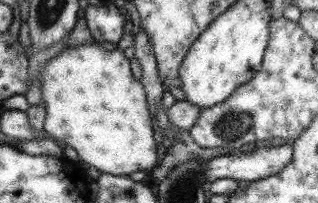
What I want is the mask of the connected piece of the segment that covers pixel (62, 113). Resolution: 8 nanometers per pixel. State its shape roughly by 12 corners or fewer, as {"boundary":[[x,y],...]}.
{"boundary":[[88,43],[40,76],[43,130],[80,164],[154,170],[146,90]]}

